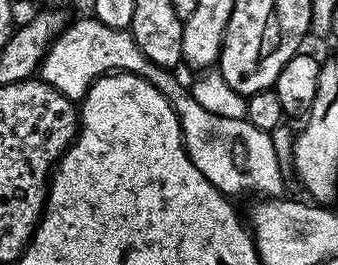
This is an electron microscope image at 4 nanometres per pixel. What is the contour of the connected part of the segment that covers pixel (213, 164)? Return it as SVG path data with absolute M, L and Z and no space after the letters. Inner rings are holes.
M95 18L77 20L68 25L53 39L52 46L45 52L39 69L40 79L45 80L67 99L80 101L85 92L107 72L133 72L149 80L169 100L181 123L181 138L185 141L185 153L191 162L214 184L220 192L262 192L262 197L280 197L286 190L281 177L281 160L277 157L274 137L268 132L251 126L249 120L219 118L195 102L192 91L173 77L168 68L160 68L150 62L133 41L132 32L123 28L103 26Z

